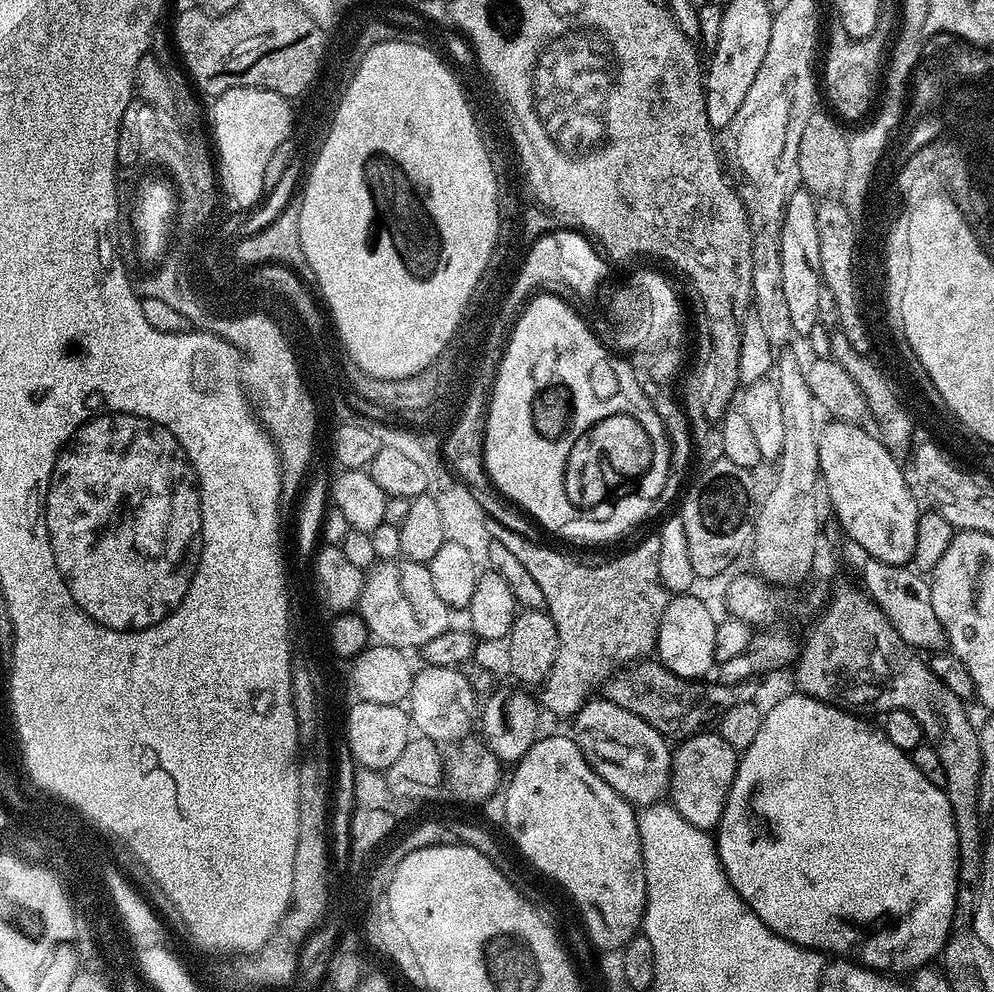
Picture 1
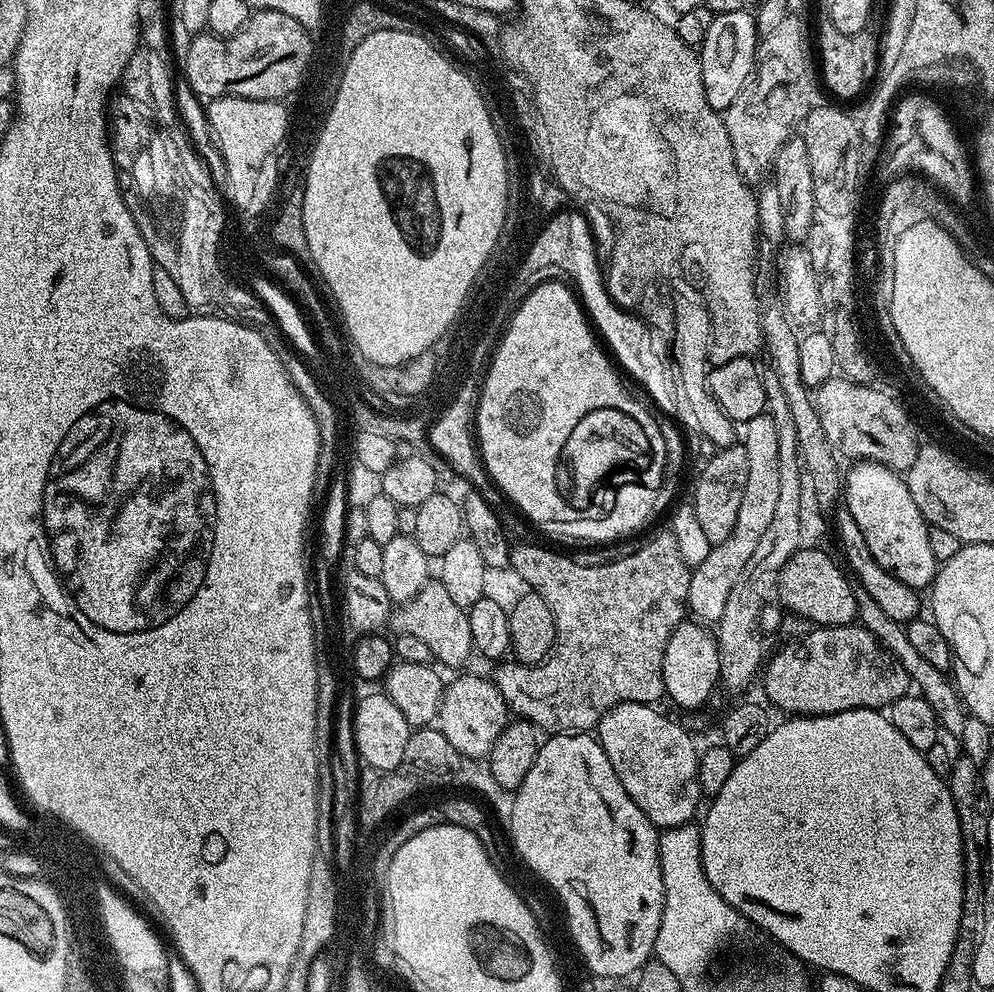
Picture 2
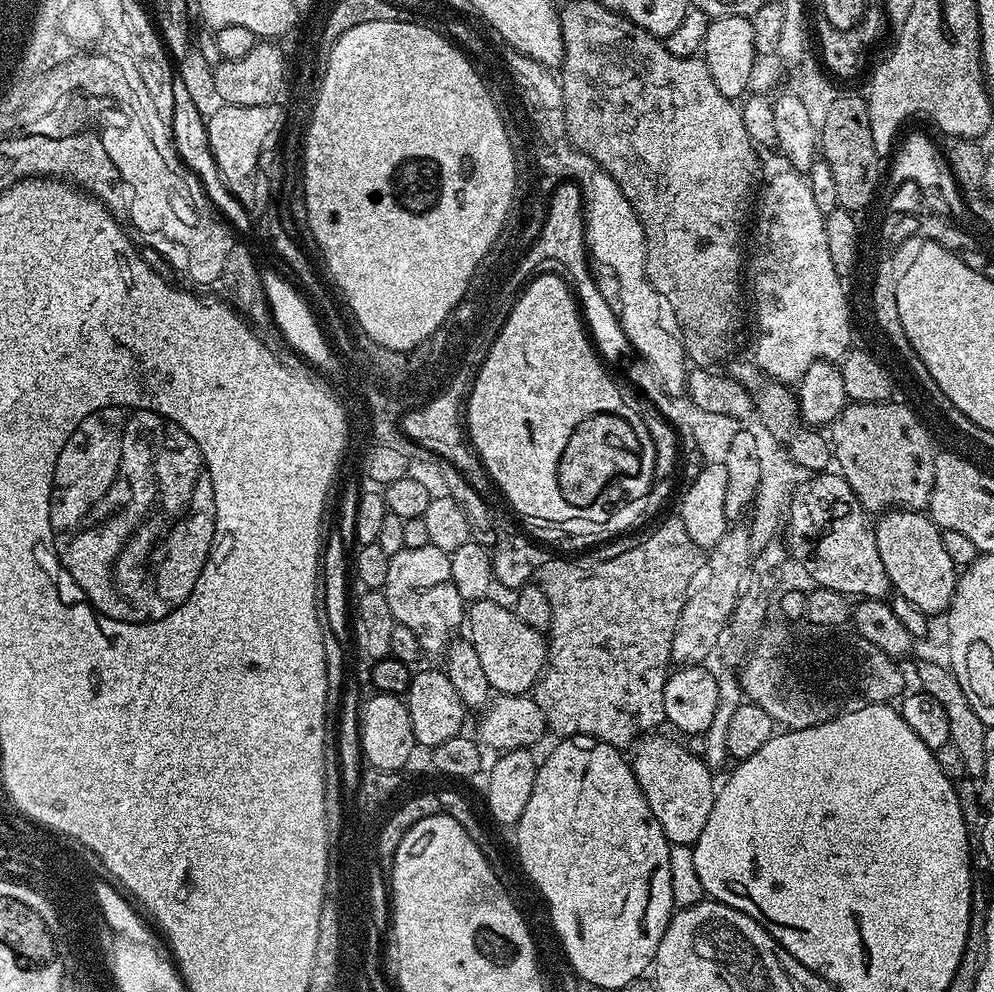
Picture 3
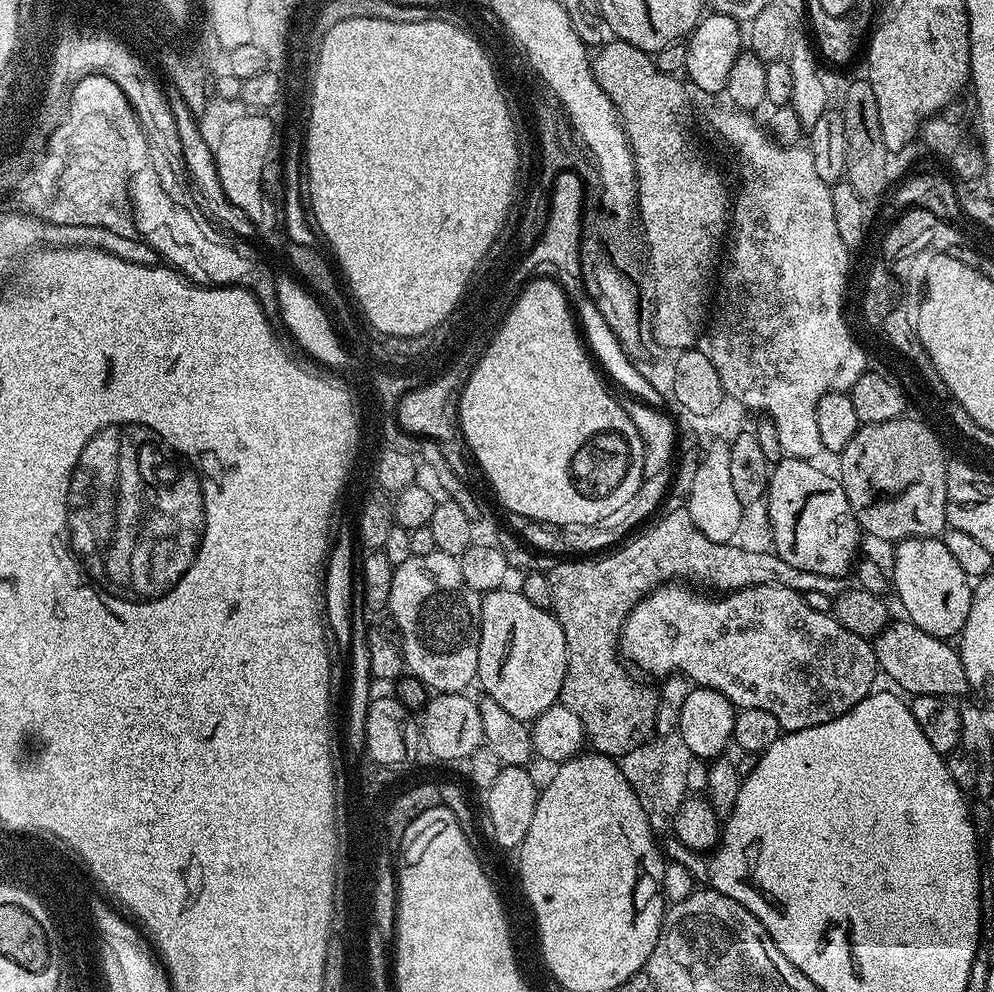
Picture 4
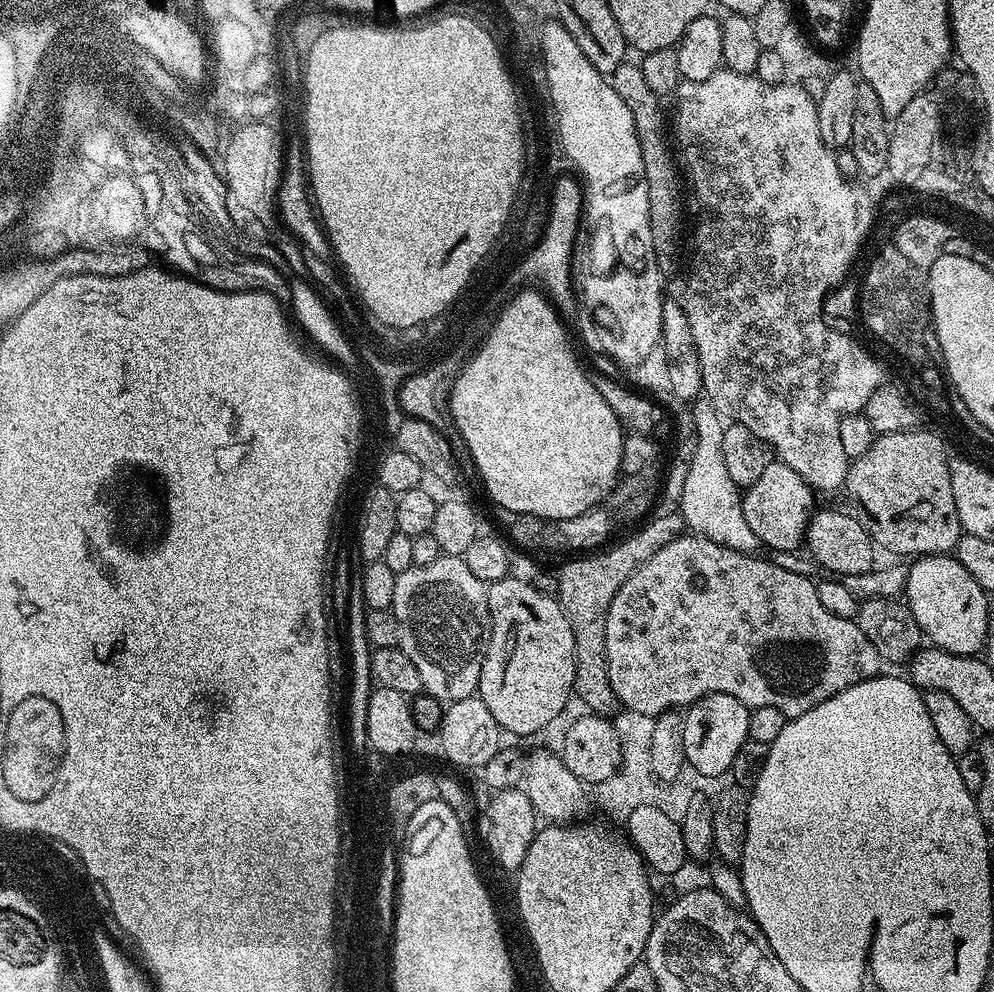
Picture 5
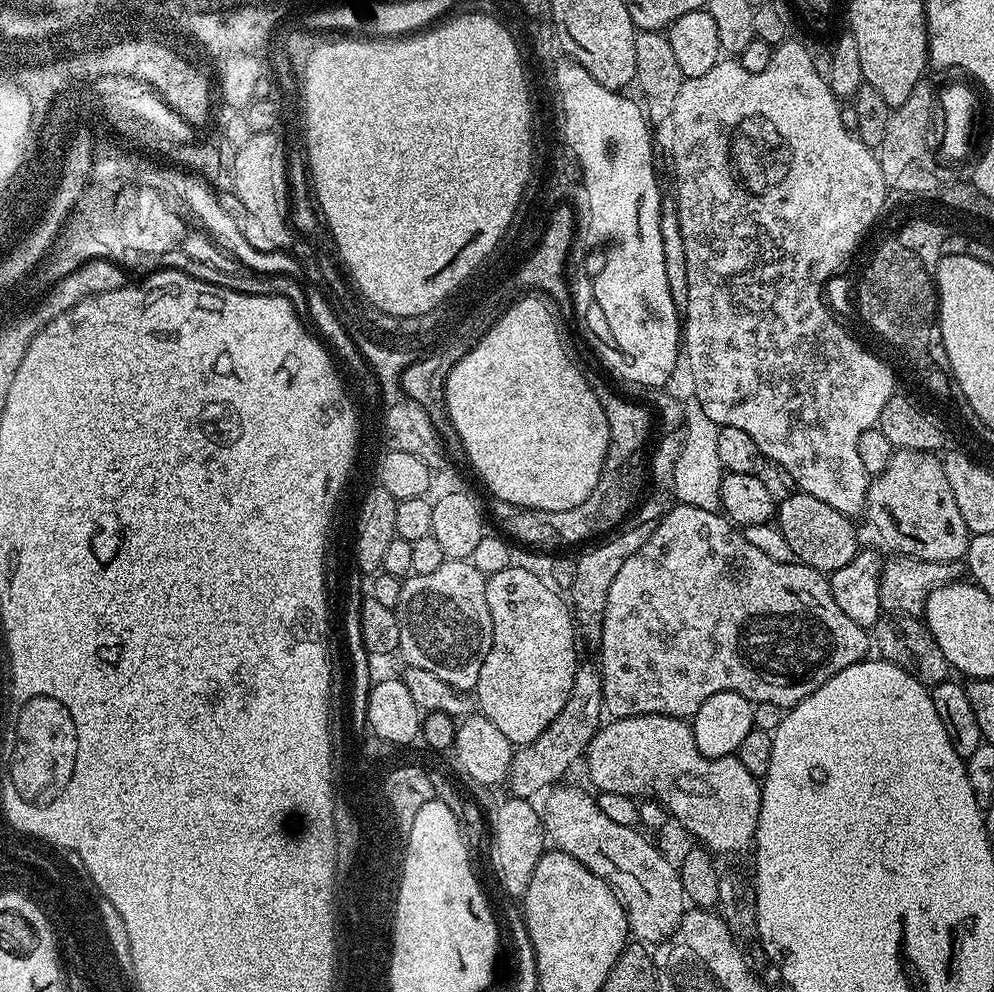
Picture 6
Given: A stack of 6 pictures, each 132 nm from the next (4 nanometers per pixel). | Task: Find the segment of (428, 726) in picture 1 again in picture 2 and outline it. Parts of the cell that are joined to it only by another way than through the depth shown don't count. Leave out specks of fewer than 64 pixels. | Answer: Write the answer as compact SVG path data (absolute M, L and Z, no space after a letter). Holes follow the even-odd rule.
M460 676L453 684L449 683L444 689L440 700L440 715L438 727L450 746L469 761L479 761L487 757L488 752L498 742L510 723L510 709L502 698L499 687L480 676Z

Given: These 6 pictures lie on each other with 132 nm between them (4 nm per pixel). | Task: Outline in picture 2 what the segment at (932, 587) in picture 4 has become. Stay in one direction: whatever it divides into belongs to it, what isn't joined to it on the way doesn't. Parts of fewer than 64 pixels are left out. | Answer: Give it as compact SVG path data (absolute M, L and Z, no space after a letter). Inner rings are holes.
M862 460L851 467L842 480L842 504L854 522L858 522L858 530L862 530L866 546L870 546L870 554L874 554L874 562L894 574L894 578L906 582L906 586L927 589L936 578L938 562L934 550L930 550L930 525L918 506L914 506L908 485L894 475L894 470L873 460Z

